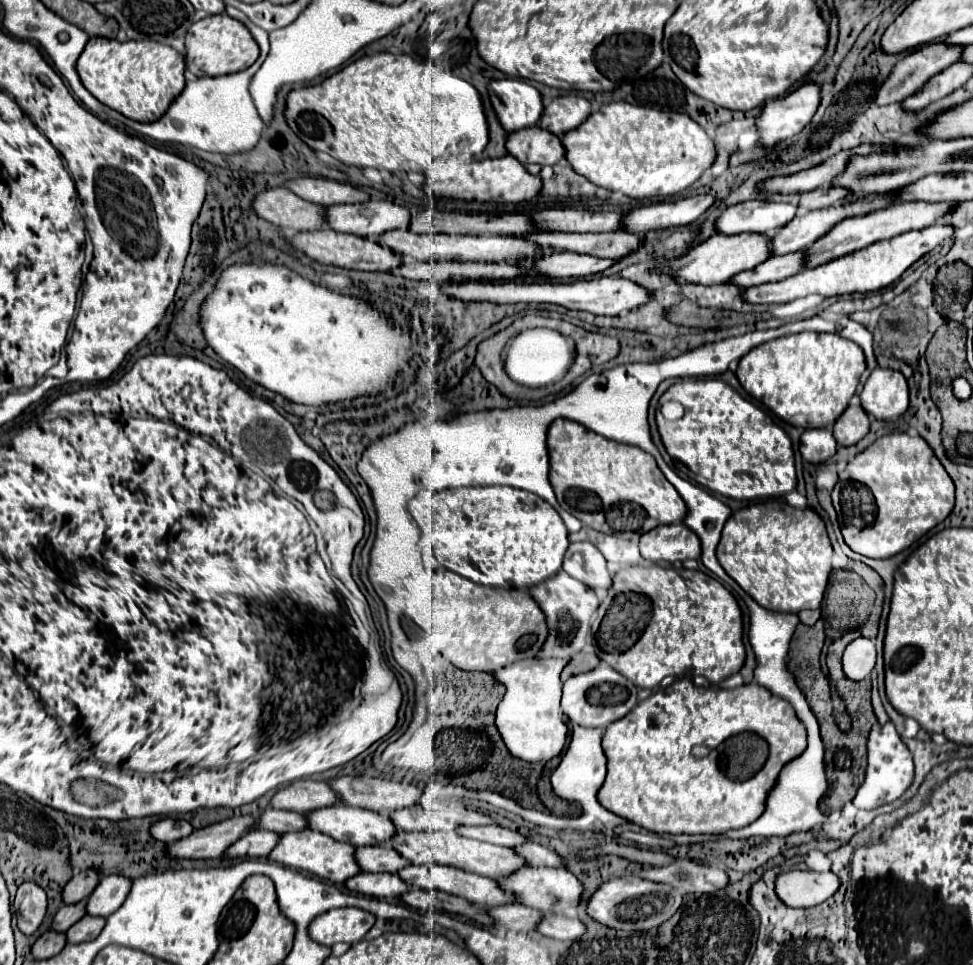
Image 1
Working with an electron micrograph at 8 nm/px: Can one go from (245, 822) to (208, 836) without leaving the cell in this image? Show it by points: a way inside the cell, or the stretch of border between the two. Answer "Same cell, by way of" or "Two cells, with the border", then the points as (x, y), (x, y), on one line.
Same cell, by way of (226, 827)

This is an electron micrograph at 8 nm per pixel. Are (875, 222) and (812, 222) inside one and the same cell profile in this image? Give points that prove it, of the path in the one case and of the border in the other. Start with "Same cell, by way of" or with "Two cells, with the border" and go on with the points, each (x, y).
Two cells, with the border (805, 251), (809, 245), (818, 241), (844, 218), (875, 212), (877, 209), (887, 208), (893, 203)

